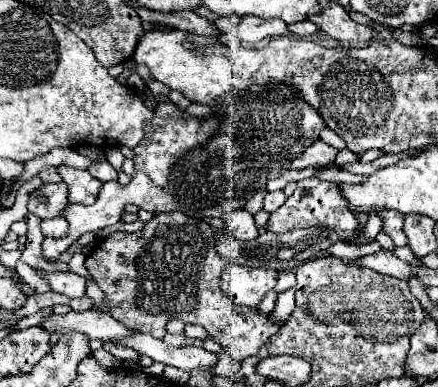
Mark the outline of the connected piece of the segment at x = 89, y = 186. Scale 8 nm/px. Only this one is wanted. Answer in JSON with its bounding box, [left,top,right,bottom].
[58,167,102,205]

